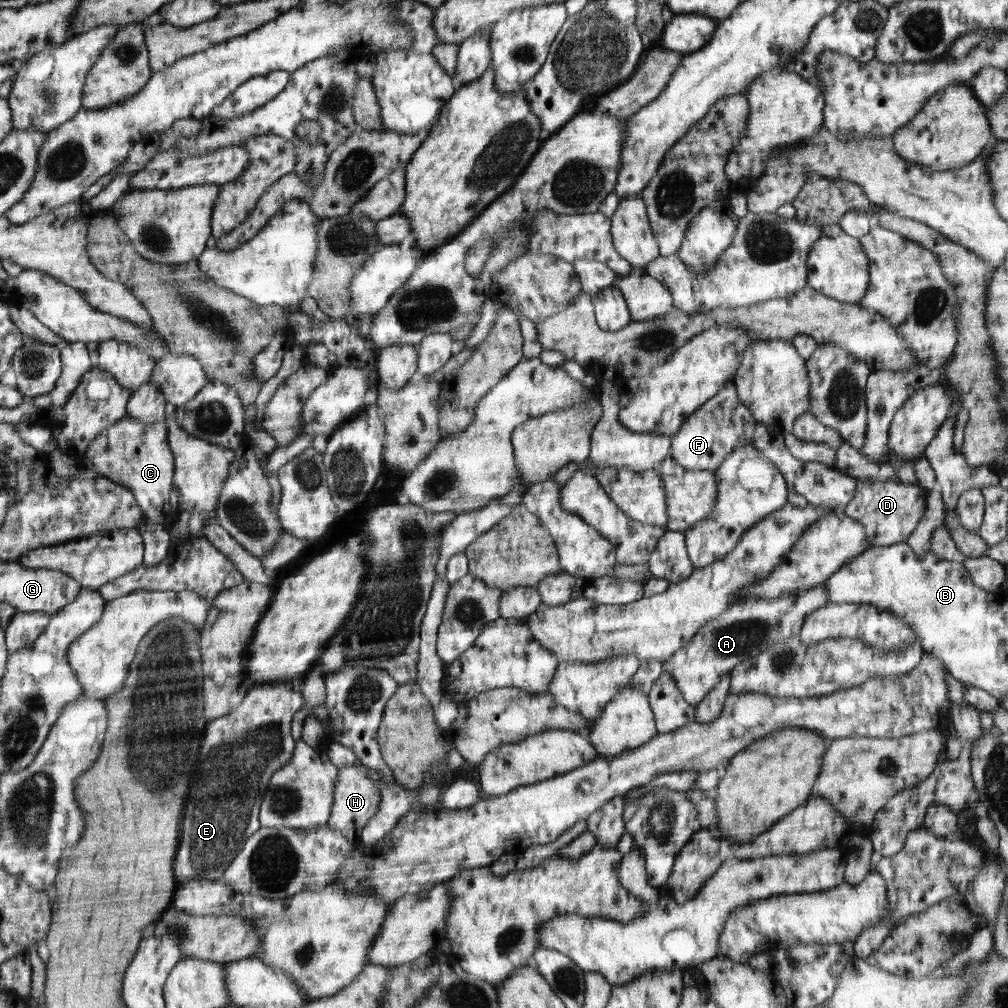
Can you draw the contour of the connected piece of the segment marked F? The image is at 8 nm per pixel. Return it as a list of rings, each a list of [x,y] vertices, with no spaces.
[[[732,378],[707,402],[698,406],[670,437],[669,457],[686,470],[714,471],[733,449],[750,442],[756,420],[737,398]]]

